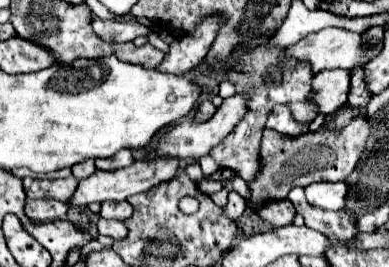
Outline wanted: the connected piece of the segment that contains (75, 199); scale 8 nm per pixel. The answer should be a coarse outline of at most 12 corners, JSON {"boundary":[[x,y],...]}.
{"boundary":[[198,159],[134,161],[82,179],[68,205],[124,201]]}

